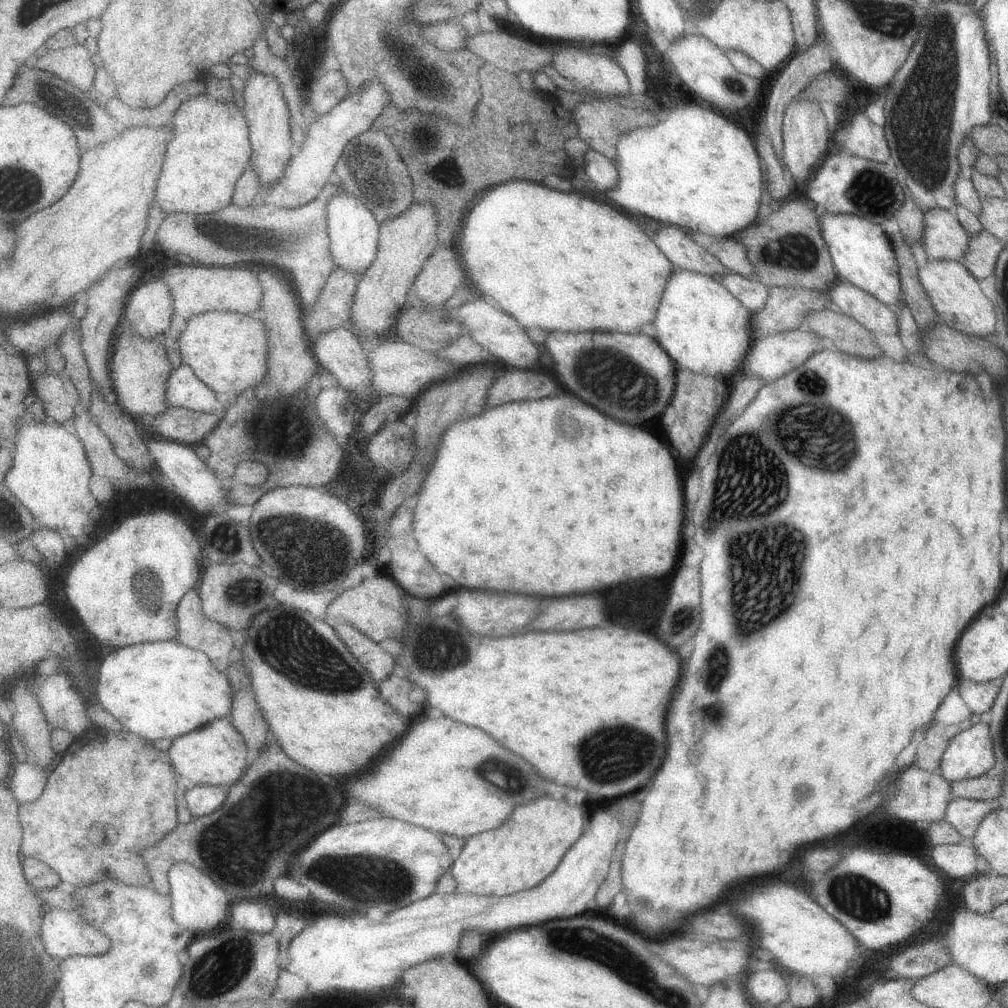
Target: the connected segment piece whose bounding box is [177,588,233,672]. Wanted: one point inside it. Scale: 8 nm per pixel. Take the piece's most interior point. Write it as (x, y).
(196, 630)

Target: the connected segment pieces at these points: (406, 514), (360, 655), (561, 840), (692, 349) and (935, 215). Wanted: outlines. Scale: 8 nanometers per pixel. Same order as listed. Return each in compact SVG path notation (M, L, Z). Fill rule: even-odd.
M413 504L411 506L403 506L395 512L395 516L389 520L389 536L387 536L387 546L393 554L391 560L391 570L393 576L397 578L397 582L413 596L431 600L431 598L439 598L445 594L445 590L449 592L449 586L445 582L445 578L433 568L433 564L429 562L429 558L421 552L417 538L415 538L415 526L413 526Z
M347 622L339 624L337 632L339 632L339 638L343 638L343 642L355 654L355 658L371 672L375 682L383 682L387 678L393 678L393 668L397 666L393 654L383 650L367 634L359 632L355 626L351 626Z
M541 798L529 806L517 808L513 818L503 828L471 836L451 870L459 884L457 894L501 898L539 888L539 884L557 872L571 848L583 840L583 834L593 818L593 810L583 808L585 806L569 804L567 800Z
M675 270L675 276L667 280L667 290L663 292L663 300L659 304L659 312L655 320L651 322L655 328L655 342L667 350L671 360L679 364L679 368L687 368L695 374L703 376L721 376L727 378L729 384L735 376L739 376L743 358L747 356L751 344L753 344L753 332L751 332L751 314L711 276L689 272L689 270Z
M931 208L925 212L921 246L929 260L961 262L963 252L967 252L967 244L969 236L953 212L945 208Z

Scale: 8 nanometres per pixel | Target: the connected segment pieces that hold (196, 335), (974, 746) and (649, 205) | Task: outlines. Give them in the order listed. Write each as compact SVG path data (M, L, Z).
M211 310L203 316L193 316L187 322L183 334L179 334L183 362L189 364L197 378L215 390L215 394L241 396L249 388L263 382L271 368L271 344L267 338L267 326L259 318L251 318L237 312Z
M977 720L955 734L943 752L939 768L947 784L995 772L997 764L987 720Z
M681 104L665 110L665 118L653 126L637 128L621 134L617 156L619 186L605 196L613 206L637 218L651 218L669 226L679 226L685 232L707 236L735 236L757 224L757 210L761 204L763 164L751 138L741 126L727 120L723 114L697 104Z

